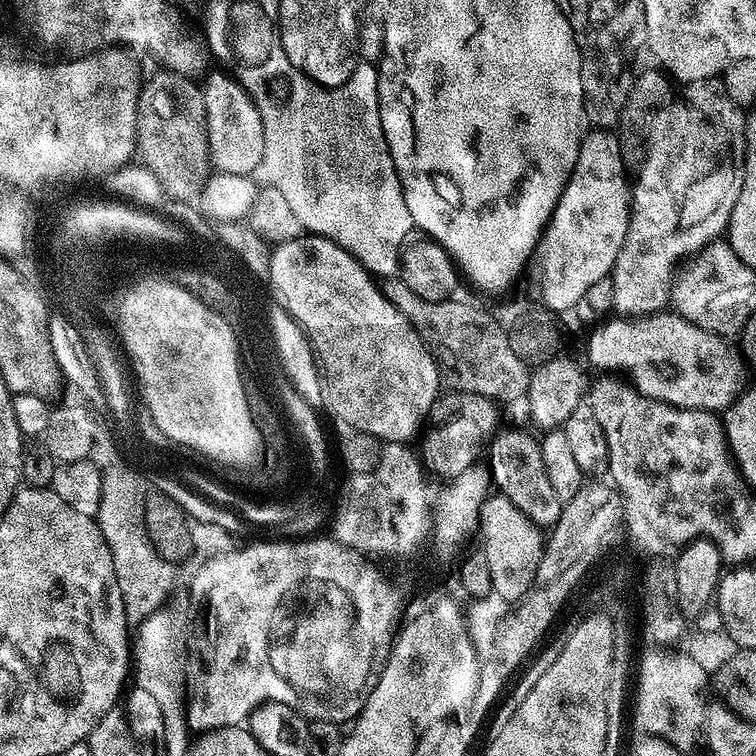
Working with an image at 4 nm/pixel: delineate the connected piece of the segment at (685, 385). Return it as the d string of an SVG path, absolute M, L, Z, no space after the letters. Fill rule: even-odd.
M675 312L656 313L634 319L610 318L597 325L591 332L593 333L588 342L588 356L591 362L602 372L628 370L633 376L633 385L646 397L653 397L679 408L723 412L746 388L746 362L743 353L727 337L702 330Z

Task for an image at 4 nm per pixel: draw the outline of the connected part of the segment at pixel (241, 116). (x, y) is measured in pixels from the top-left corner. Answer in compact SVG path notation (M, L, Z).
M214 72L202 84L206 102L208 158L211 167L217 172L247 176L255 173L255 168L259 169L264 163L262 118L258 114L256 104L248 97L248 91L240 85L239 80L231 75L228 77Z

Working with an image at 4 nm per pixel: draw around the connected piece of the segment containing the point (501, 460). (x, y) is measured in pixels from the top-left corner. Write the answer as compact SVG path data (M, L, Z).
M499 431L492 437L490 453L492 452L492 464L490 463L490 476L496 484L501 495L504 495L530 522L534 522L541 530L551 529L558 522L562 502L558 494L554 494L550 486L550 478L546 475L546 466L542 462L542 450L540 440L532 437L528 432L504 432Z

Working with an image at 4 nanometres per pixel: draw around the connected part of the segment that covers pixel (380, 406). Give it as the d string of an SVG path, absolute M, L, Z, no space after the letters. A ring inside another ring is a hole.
M302 234L297 240L275 245L270 255L270 295L296 320L311 344L322 373L322 398L324 394L329 414L337 416L341 425L357 428L381 442L412 442L416 431L425 427L442 392L440 367L420 335L385 298L379 283L342 246L321 236Z

